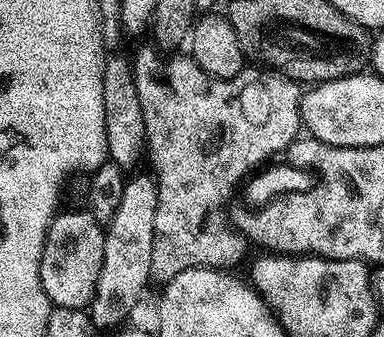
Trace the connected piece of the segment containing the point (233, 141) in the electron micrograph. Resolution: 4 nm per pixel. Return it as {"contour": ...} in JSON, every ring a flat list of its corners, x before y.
{"contour":[[150,44,132,52,136,94,140,94,140,110,144,110,146,148,158,186,150,271,155,281,165,282,189,268,233,269,233,264,246,254,247,237,230,225,228,217,214,215,229,202,234,187,242,179,241,184,255,169,265,165,269,156,285,153,289,144,299,139,303,127,303,89,284,75,254,66,236,74,236,78,217,80,204,74,189,54,165,56,161,47]]}

